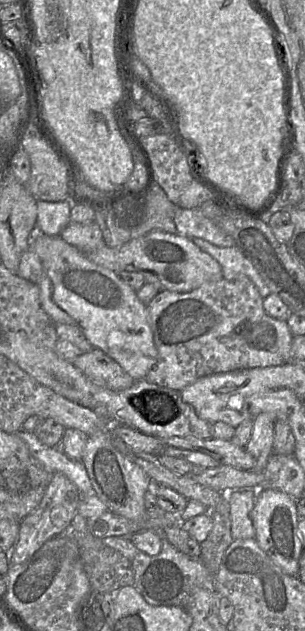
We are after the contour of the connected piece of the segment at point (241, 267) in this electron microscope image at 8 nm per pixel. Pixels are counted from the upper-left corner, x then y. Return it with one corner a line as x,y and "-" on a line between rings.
191,237
190,239
202,251
208,253
220,264
224,279
231,281
238,275
245,275
254,283
263,298
271,294
271,291
252,262
238,247
218,247
204,239
197,237

